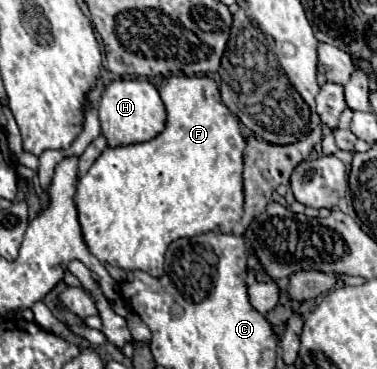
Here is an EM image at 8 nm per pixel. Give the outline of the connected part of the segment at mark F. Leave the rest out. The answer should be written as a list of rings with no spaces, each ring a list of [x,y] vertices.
[[[171,75],[171,77],[163,77],[161,79],[161,85],[159,85],[159,95],[163,99],[163,105],[167,109],[167,123],[165,123],[165,129],[145,141],[145,143],[131,143],[131,145],[121,145],[121,147],[107,147],[105,153],[91,165],[91,169],[79,179],[79,185],[77,185],[77,195],[75,195],[75,201],[77,201],[77,211],[79,211],[79,221],[81,221],[81,227],[83,227],[83,237],[85,237],[85,243],[89,247],[89,251],[99,259],[99,261],[107,261],[111,265],[117,265],[121,269],[129,269],[129,271],[135,271],[135,269],[141,269],[145,273],[149,273],[151,277],[161,277],[164,274],[165,264],[165,249],[169,245],[169,241],[177,239],[177,237],[193,237],[197,233],[203,233],[203,231],[221,231],[221,233],[231,233],[235,229],[235,225],[241,221],[241,215],[243,215],[243,199],[245,199],[245,193],[243,193],[243,167],[245,167],[245,137],[241,133],[241,125],[239,125],[239,119],[235,113],[231,113],[227,109],[227,105],[221,101],[221,93],[219,93],[219,85],[215,79],[211,77],[205,77],[205,75],[195,75],[195,77],[187,77],[187,75]]]

